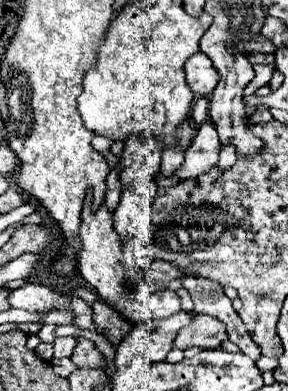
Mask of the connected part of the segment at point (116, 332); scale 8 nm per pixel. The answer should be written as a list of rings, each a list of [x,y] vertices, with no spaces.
[[[102,299],[94,301],[92,309],[94,309],[94,321],[96,321],[96,325],[106,331],[106,337],[108,337],[108,341],[112,345],[118,345],[122,341],[122,337],[134,327],[128,319],[124,319],[116,309],[112,309]]]

